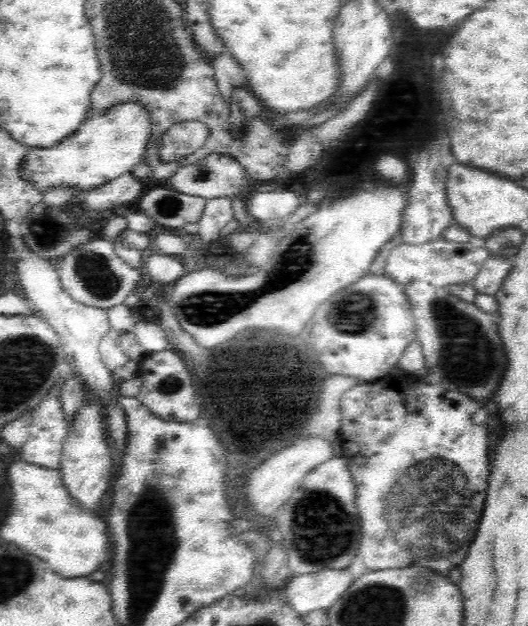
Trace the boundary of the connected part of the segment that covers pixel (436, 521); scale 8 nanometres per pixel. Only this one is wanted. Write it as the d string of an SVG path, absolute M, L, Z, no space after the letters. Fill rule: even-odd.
M429 368L421 370L421 372L403 372L403 374L387 374L385 378L373 380L373 382L381 382L381 388L395 388L399 394L419 394L419 400L415 400L415 410L411 410L413 414L421 414L421 424L403 424L403 408L407 408L407 400L397 402L397 400L387 400L387 394L375 394L375 390L369 390L369 384L357 384L353 388L349 388L343 396L341 396L341 428L339 428L339 438L337 438L337 448L339 448L339 456L343 456L349 464L349 472L353 472L353 480L355 480L355 488L357 488L357 512L361 518L361 542L357 548L357 556L361 558L361 562L367 566L369 572L379 572L379 570L389 570L389 568L431 568L437 574L447 574L449 570L453 570L455 566L461 566L469 554L469 544L477 532L477 524L479 518L483 514L483 504L485 504L485 496L487 496L487 480L489 480L489 470L491 470L491 458L489 458L489 442L487 442L487 420L491 418L491 414L485 412L485 406L479 404L477 400L459 394L459 392L447 392L441 384L431 384L427 380Z

